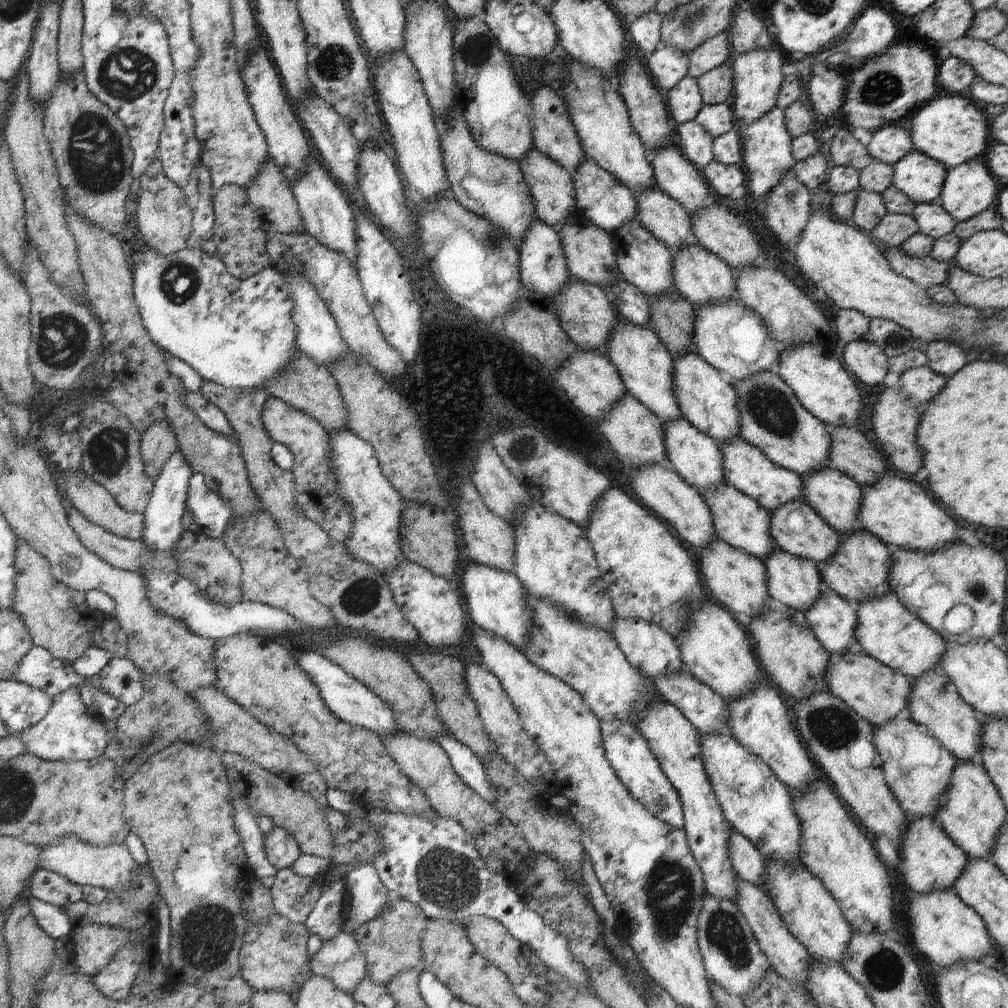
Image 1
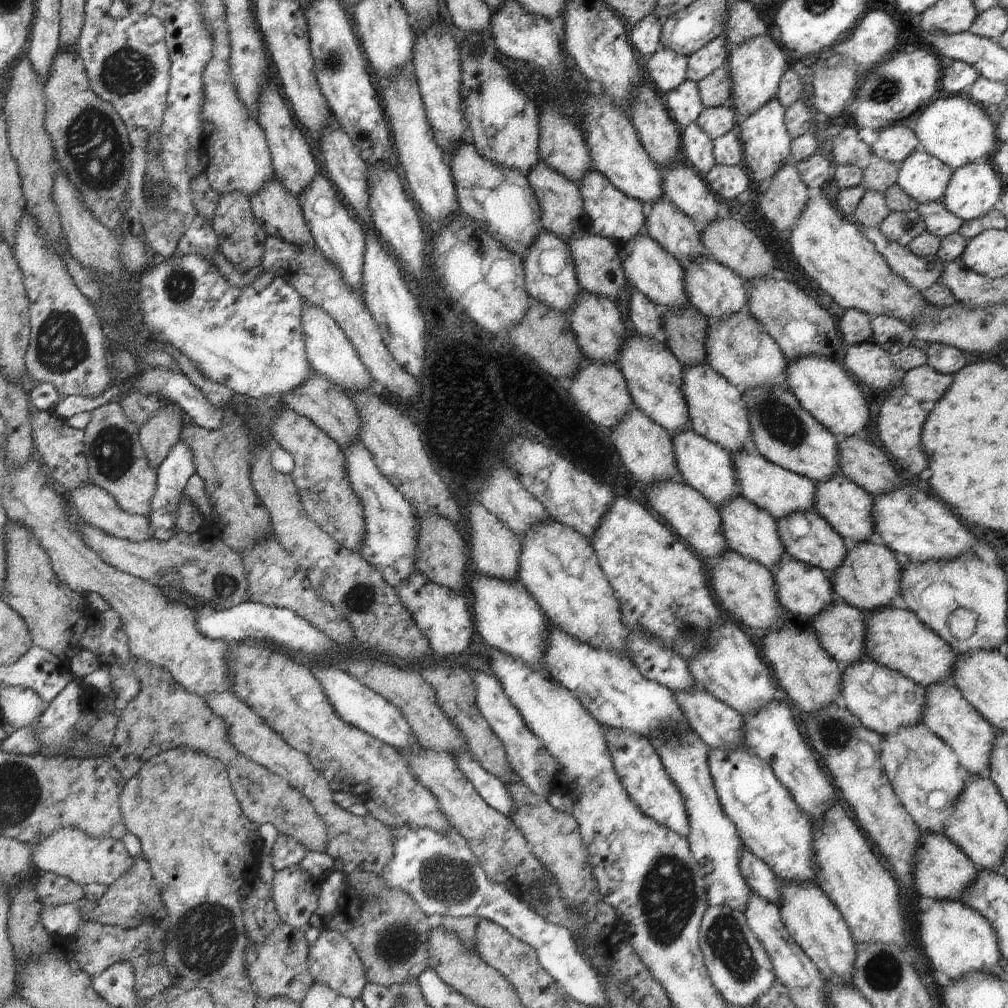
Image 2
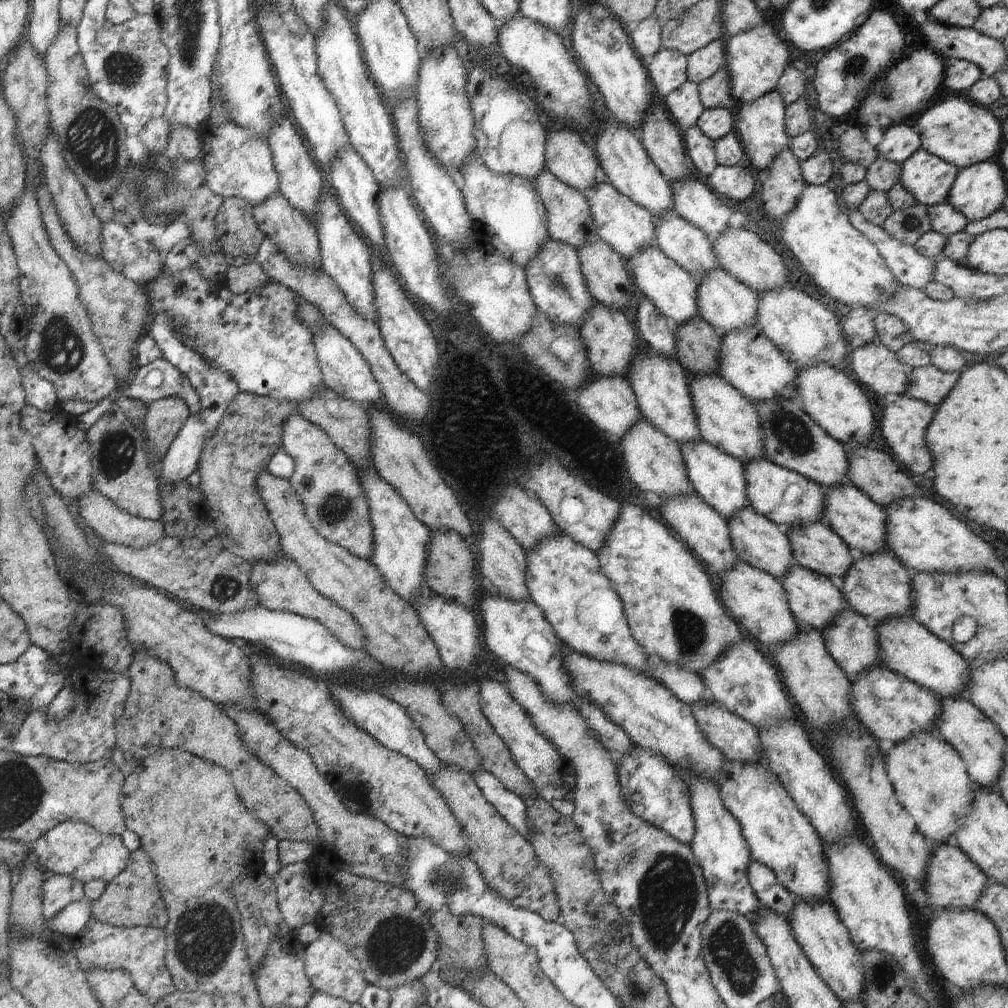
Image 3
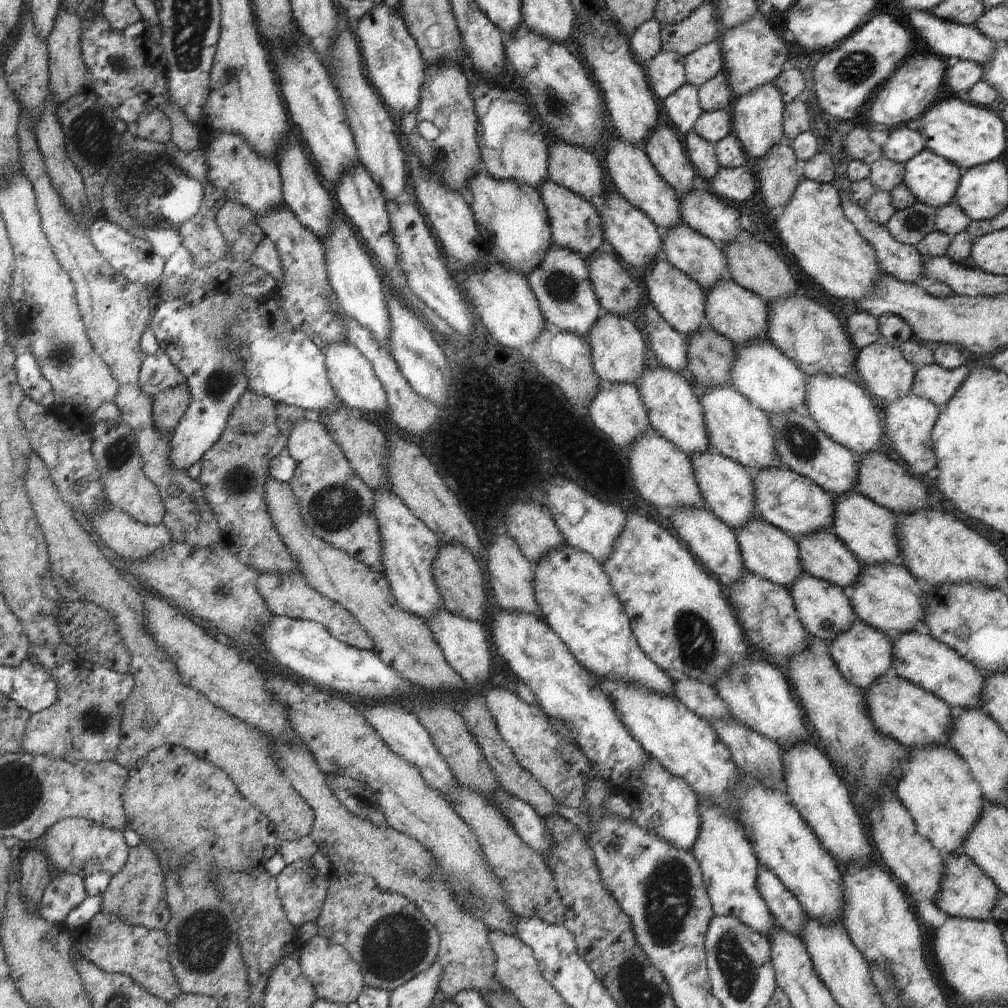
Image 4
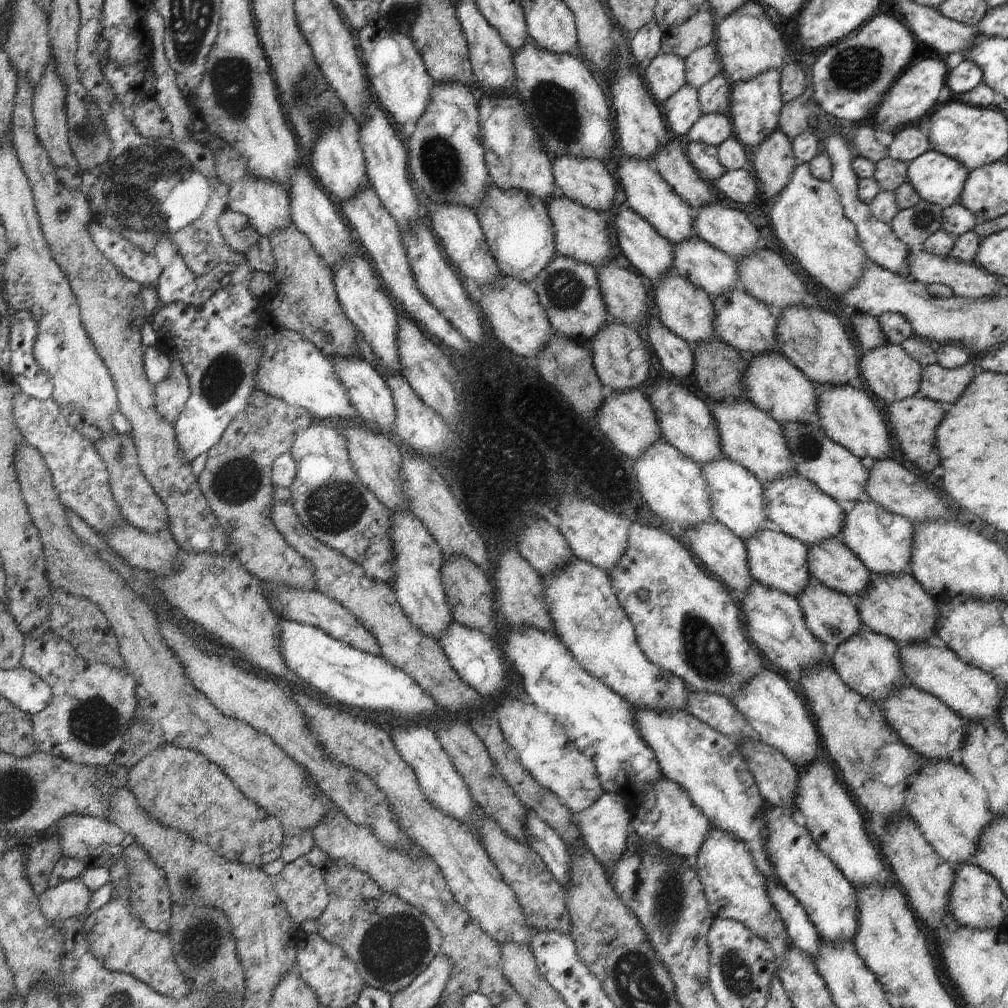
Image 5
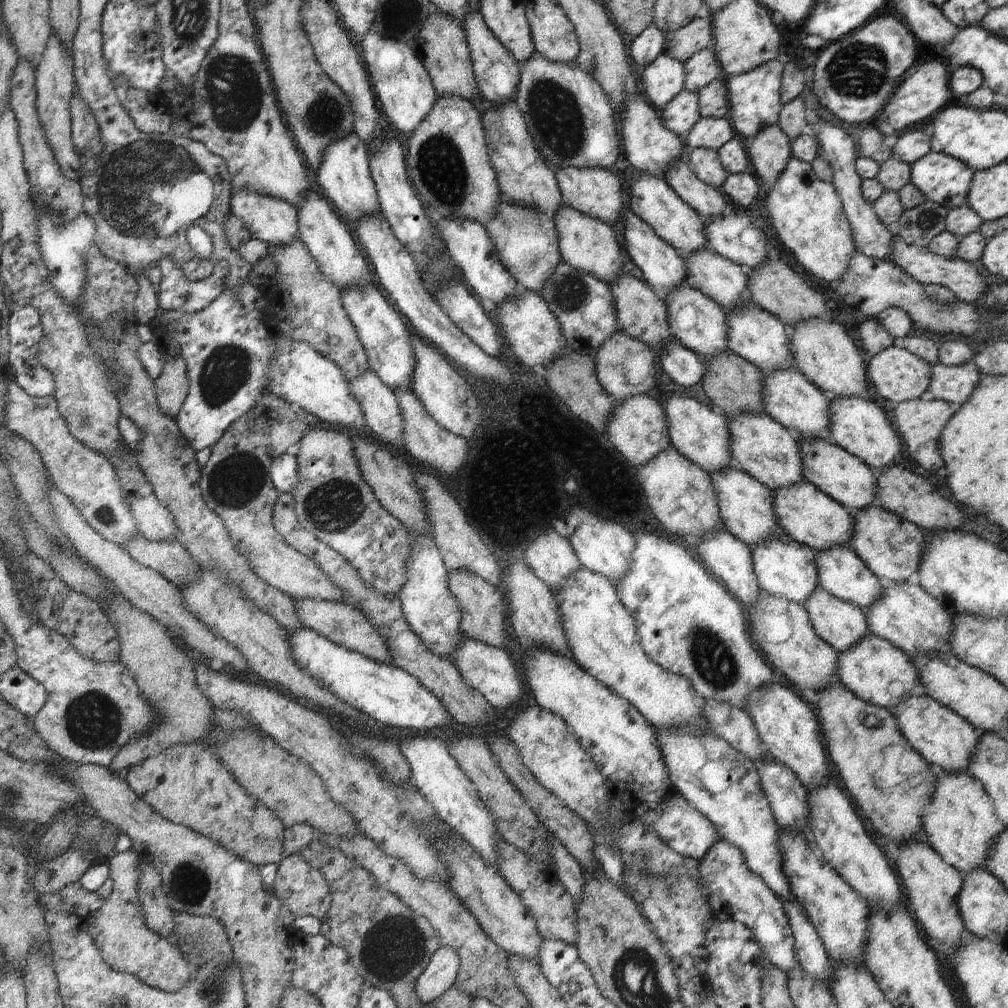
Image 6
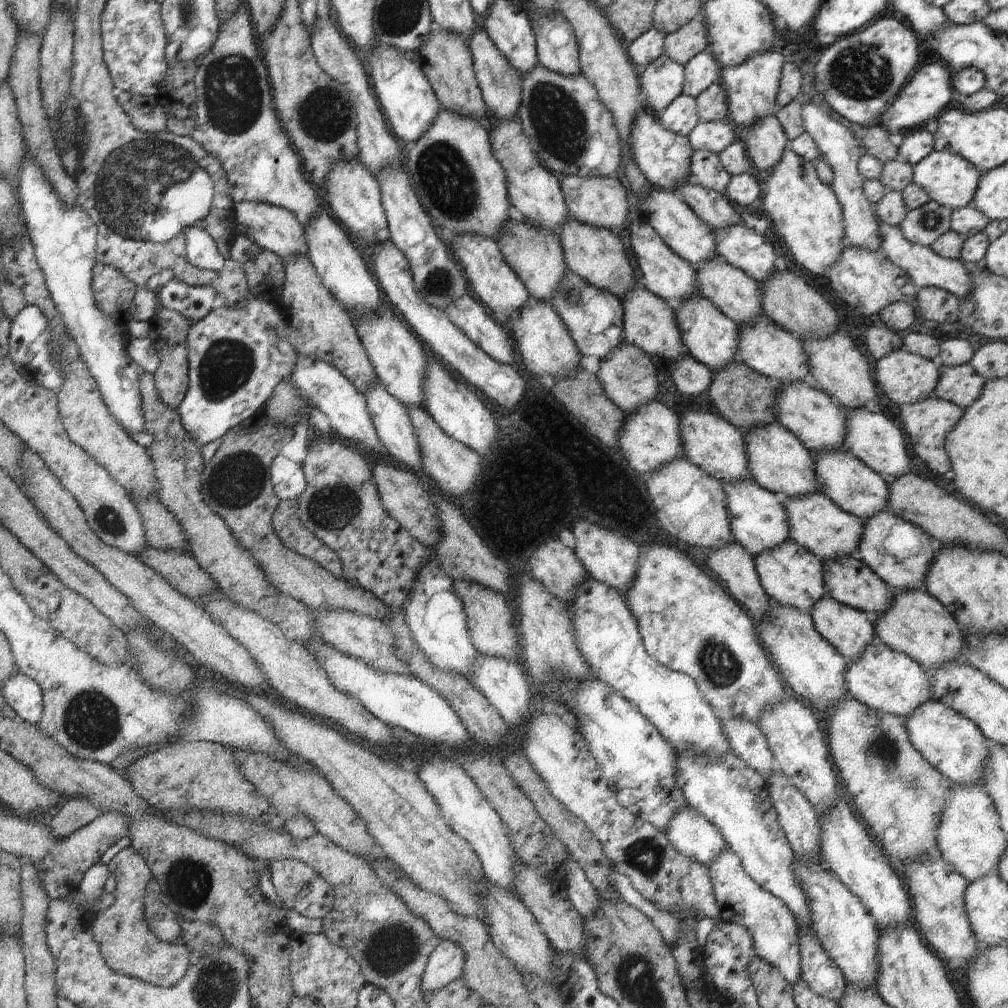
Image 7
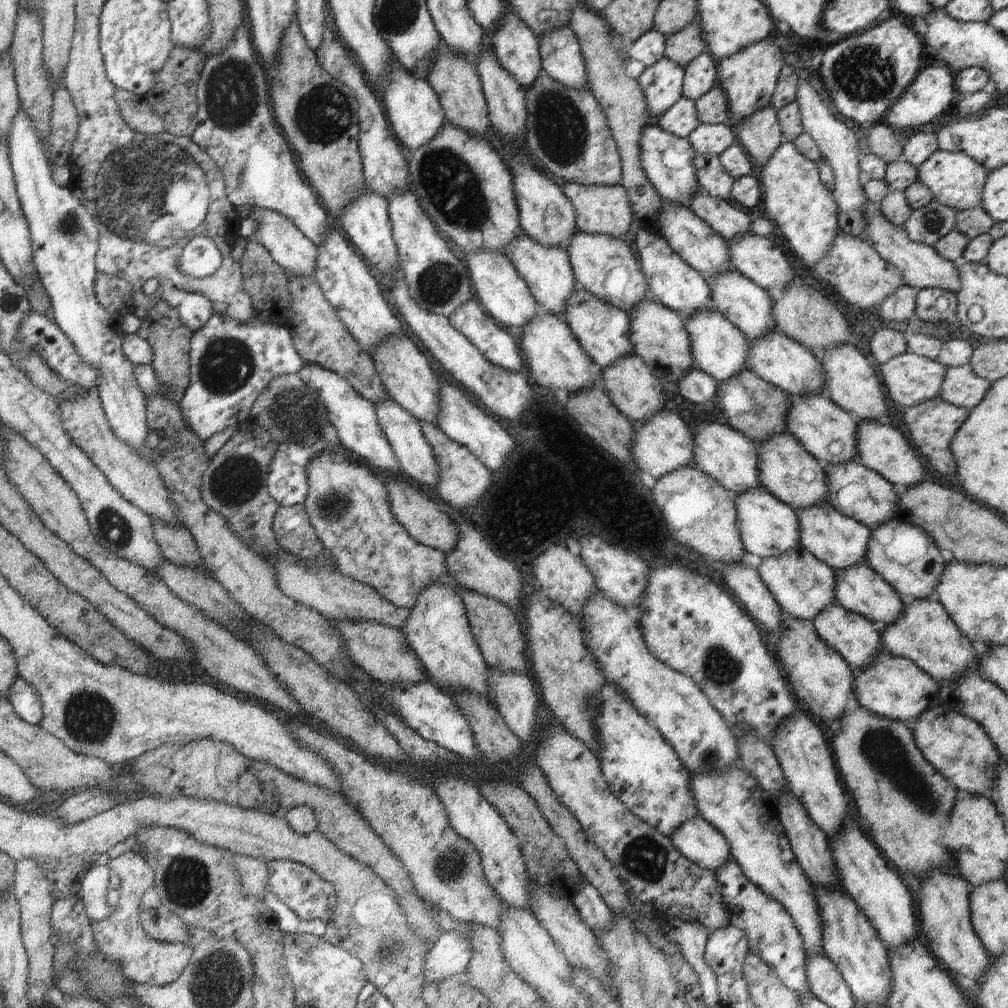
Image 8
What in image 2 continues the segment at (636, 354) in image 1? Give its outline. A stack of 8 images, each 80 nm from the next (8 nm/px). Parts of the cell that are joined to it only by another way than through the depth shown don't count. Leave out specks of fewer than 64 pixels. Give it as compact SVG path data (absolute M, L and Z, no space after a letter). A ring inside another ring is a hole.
M640 334L626 337L623 345L619 348L616 365L626 379L635 406L646 416L649 416L670 434L690 429L687 404L681 389L683 364L668 350L665 343Z

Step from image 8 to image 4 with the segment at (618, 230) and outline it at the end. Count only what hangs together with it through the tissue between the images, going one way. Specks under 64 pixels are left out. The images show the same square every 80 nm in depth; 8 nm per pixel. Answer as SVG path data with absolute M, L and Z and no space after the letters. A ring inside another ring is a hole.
M550 140L548 145L548 178L556 184L570 189L577 195L583 196L589 201L591 196L602 196L604 194L604 172L602 166L592 152L584 147L577 147L566 141Z

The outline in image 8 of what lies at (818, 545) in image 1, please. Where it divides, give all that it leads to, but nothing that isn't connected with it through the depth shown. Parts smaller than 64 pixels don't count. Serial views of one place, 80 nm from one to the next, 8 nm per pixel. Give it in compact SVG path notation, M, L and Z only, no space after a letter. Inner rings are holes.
M858 563L835 571L835 597L844 609L865 616L878 626L894 623L905 600L868 564Z

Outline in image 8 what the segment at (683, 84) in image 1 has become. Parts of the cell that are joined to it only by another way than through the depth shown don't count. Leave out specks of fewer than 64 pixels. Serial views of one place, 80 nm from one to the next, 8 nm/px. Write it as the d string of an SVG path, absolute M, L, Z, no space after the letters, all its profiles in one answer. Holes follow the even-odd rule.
M680 97L660 118L655 119L666 132L687 139L688 135L701 122L697 117L695 101L686 97Z

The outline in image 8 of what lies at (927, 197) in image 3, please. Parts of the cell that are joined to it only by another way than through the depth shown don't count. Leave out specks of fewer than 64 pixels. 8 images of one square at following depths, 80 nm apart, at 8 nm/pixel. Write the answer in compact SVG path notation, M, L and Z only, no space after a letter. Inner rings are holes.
M938 149L930 155L928 160L917 166L917 181L930 189L934 201L954 210L963 211L978 207L981 203L982 189L988 173L989 170L963 152L951 153Z

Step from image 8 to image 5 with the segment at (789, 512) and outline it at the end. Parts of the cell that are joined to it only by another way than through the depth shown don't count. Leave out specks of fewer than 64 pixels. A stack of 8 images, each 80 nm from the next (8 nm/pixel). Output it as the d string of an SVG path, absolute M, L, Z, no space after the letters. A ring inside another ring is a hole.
M726 456L699 465L705 483L708 485L712 518L721 522L742 540L747 539L756 531L771 527L764 512L762 481L755 474Z

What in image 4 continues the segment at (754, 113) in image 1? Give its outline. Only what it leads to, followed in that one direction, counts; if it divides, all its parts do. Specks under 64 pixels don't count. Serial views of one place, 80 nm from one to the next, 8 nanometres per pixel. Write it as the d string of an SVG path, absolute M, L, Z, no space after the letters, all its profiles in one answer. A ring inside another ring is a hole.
M761 14L750 17L732 29L721 27L719 43L723 56L722 70L727 75L733 98L741 97L766 83L772 83L789 65L786 42L766 24Z

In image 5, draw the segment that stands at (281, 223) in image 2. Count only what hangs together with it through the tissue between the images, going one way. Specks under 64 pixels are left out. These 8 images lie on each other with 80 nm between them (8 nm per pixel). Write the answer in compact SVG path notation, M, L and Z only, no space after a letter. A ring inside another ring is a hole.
M292 221L284 228L273 230L268 237L275 256L275 271L272 276L276 281L268 308L276 318L276 326L300 333L329 358L334 355L360 356L355 342L357 328L338 302L333 272L316 252L308 237Z

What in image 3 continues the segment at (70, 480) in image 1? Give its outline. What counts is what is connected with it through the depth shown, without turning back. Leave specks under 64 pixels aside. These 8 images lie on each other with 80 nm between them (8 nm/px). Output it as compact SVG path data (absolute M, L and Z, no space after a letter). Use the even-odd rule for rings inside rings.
M90 489L79 500L76 500L76 502L78 502L79 513L84 518L84 522L104 541L125 544L137 549L154 544L157 540L166 536L164 526L160 520L151 521L134 516L116 506L112 500L104 496L99 490Z

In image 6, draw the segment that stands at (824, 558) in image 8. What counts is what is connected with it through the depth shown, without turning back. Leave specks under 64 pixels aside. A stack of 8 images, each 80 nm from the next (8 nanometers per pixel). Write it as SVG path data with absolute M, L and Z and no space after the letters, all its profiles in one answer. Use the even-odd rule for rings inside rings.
M804 480L772 492L777 523L782 532L791 536L792 540L809 546L816 552L834 545L844 545L850 540L853 529L852 514L812 483Z

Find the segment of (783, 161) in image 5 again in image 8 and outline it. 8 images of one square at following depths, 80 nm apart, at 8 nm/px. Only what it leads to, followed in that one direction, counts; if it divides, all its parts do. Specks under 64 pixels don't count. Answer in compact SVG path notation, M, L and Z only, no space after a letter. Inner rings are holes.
M772 106L760 109L742 120L738 130L738 143L760 166L764 166L773 152L786 142Z

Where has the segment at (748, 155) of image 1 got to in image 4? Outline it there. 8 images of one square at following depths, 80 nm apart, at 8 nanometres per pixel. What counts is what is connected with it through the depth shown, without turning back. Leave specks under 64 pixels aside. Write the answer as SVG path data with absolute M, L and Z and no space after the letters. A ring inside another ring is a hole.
M774 81L753 89L752 92L745 93L741 97L734 98L730 112L733 124L732 133L739 138L743 149L755 160L765 157L773 145L785 138L783 134L784 109L785 102L782 93Z

